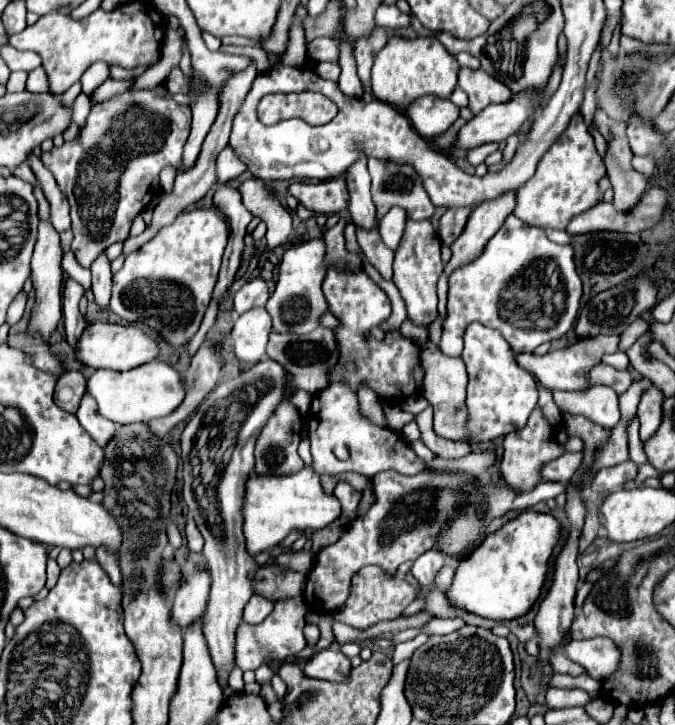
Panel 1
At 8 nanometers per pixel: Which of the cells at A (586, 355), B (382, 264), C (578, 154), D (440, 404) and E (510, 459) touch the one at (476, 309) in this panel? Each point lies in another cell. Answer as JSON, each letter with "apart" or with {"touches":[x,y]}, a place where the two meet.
{"A":{"touches":[523,352]},"B":"apart","C":{"touches":[526,222]},"D":{"touches":[446,354]},"E":"apart"}

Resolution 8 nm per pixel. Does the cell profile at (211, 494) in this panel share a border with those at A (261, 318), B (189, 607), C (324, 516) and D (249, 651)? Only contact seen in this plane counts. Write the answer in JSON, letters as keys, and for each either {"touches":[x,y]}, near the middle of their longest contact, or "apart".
{"A":{"touches":[254,363]},"B":{"touches":[208,594]},"C":{"touches":[242,518]},"D":{"touches":[234,643]}}

